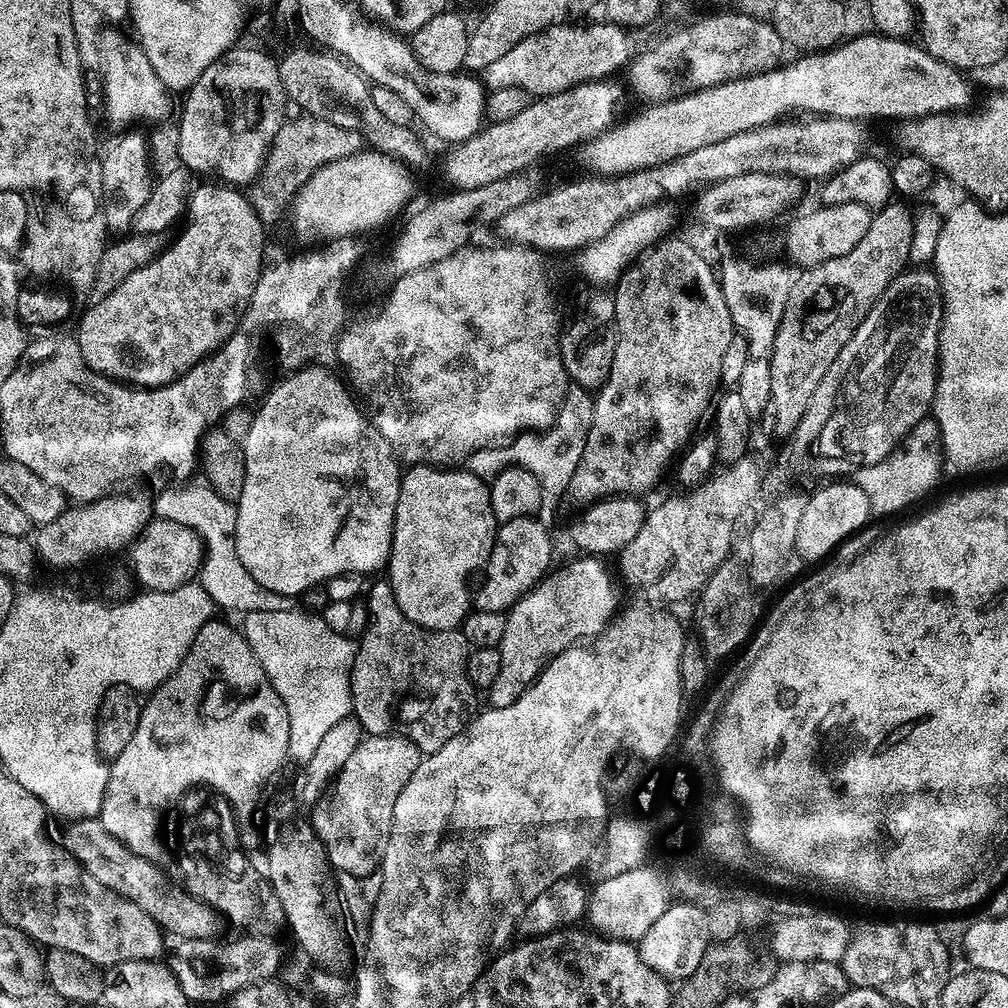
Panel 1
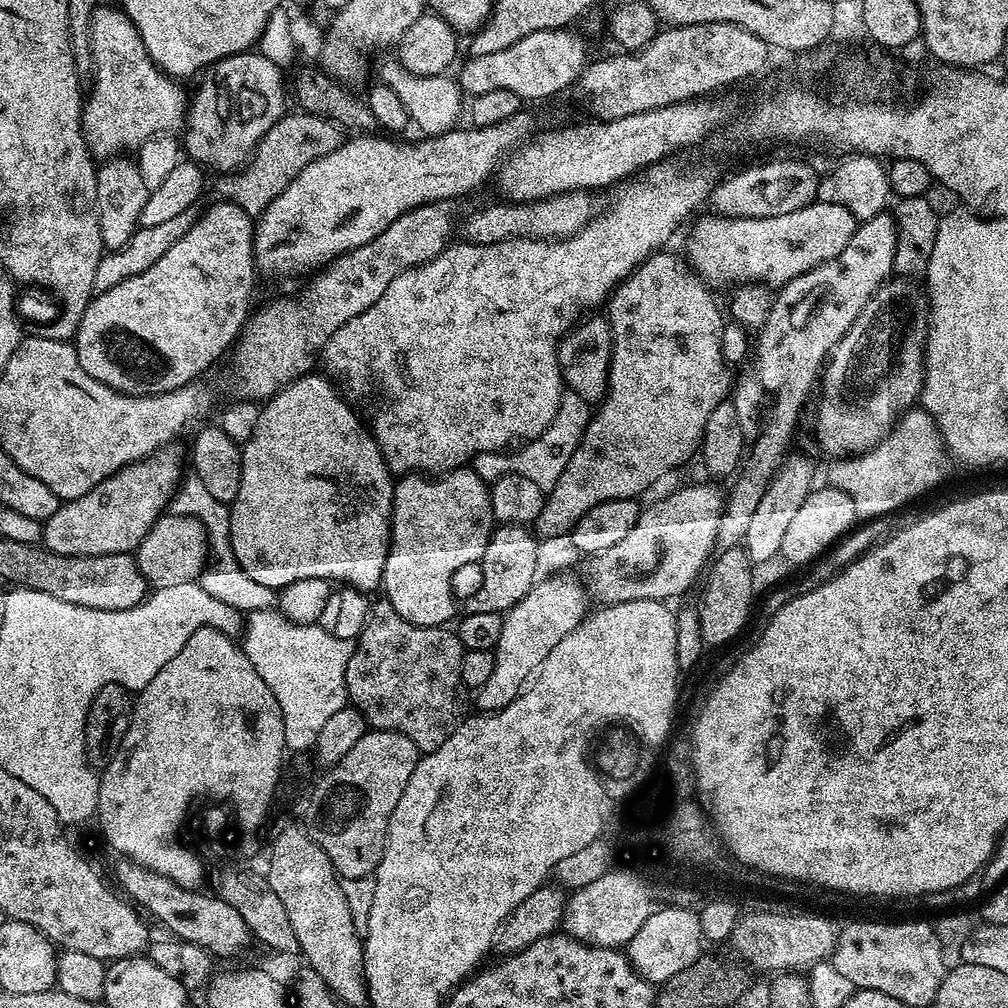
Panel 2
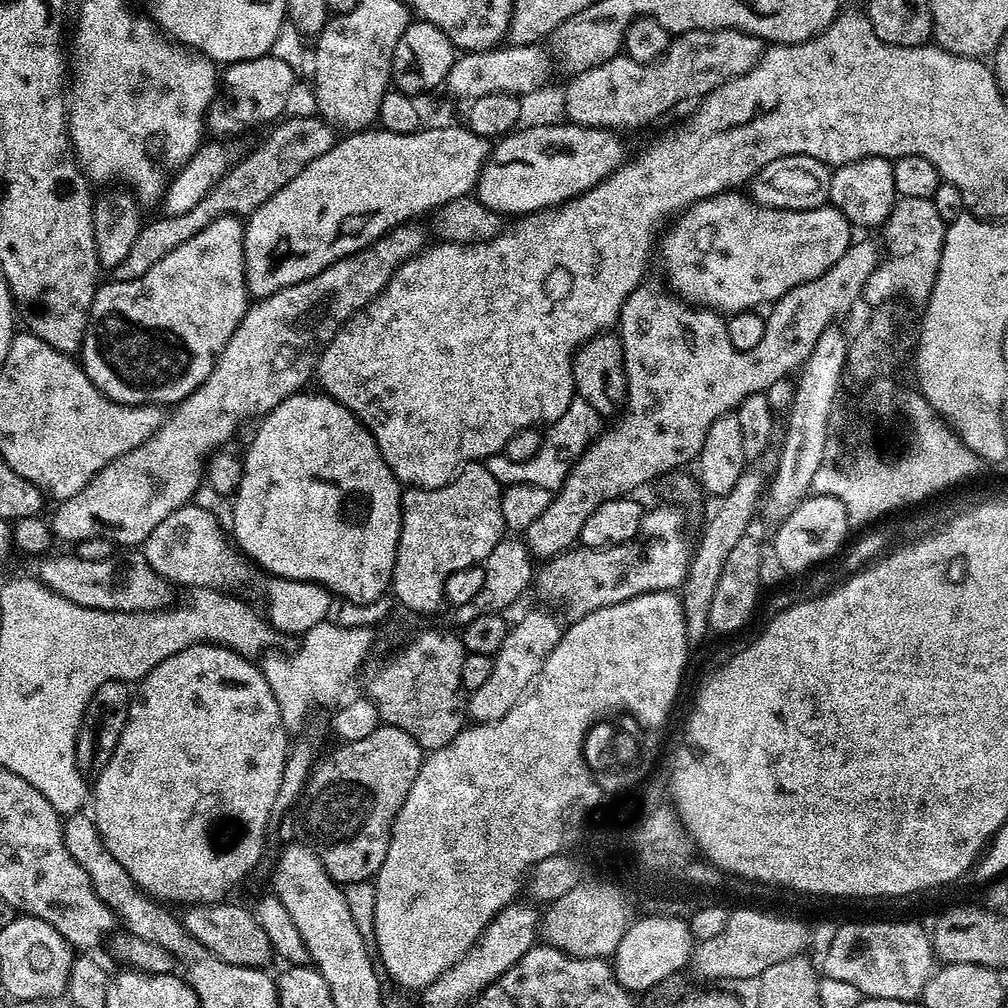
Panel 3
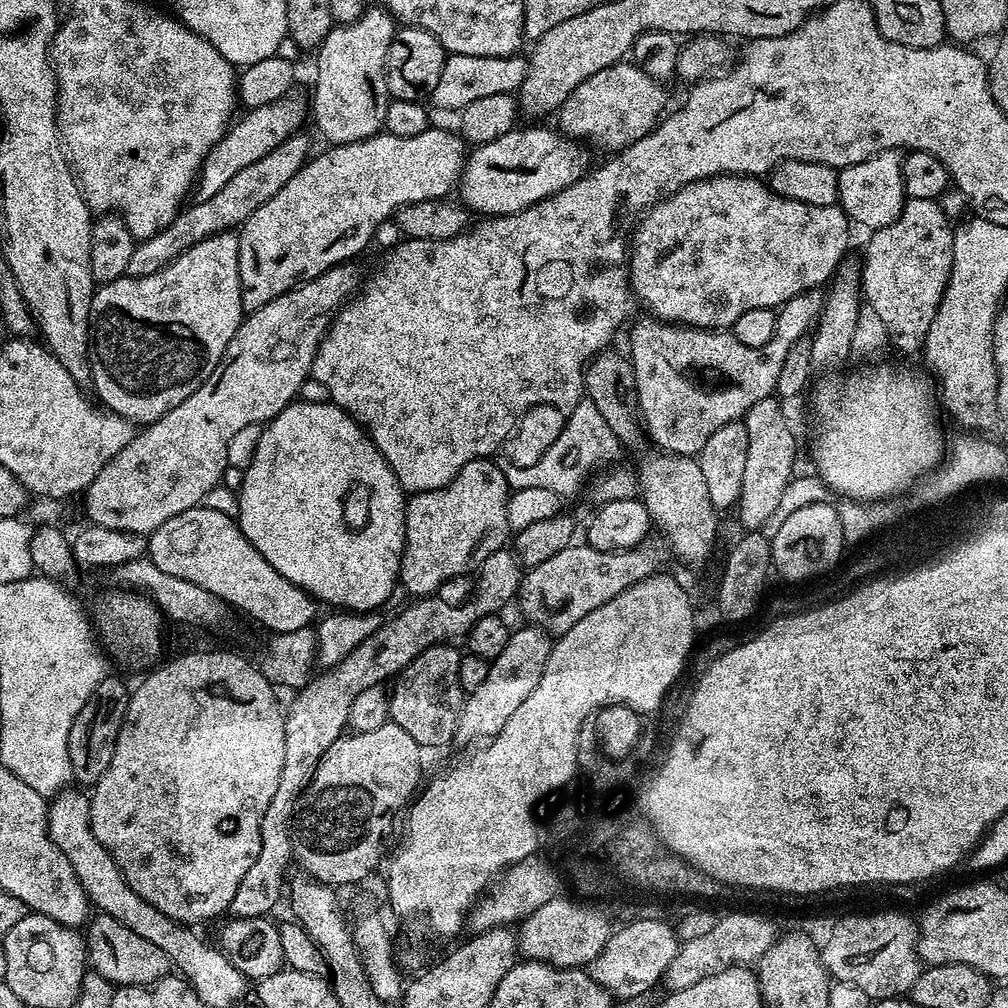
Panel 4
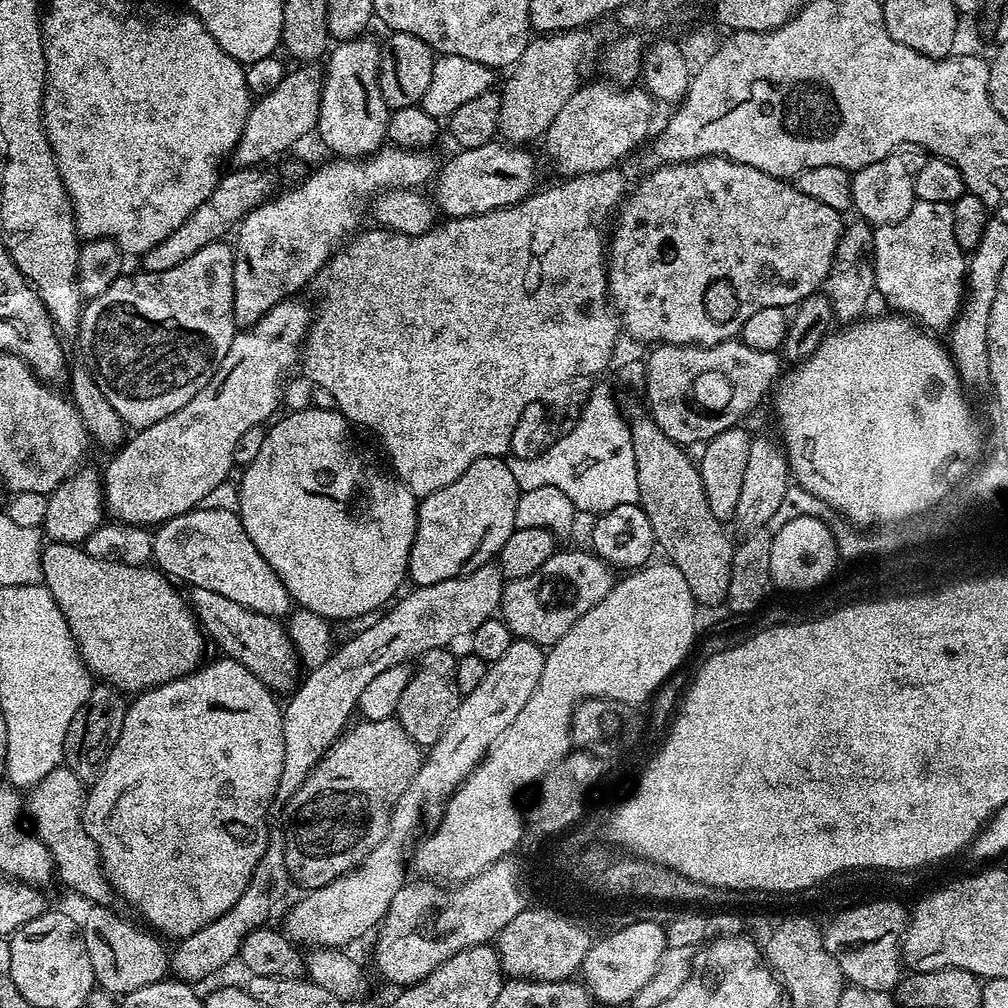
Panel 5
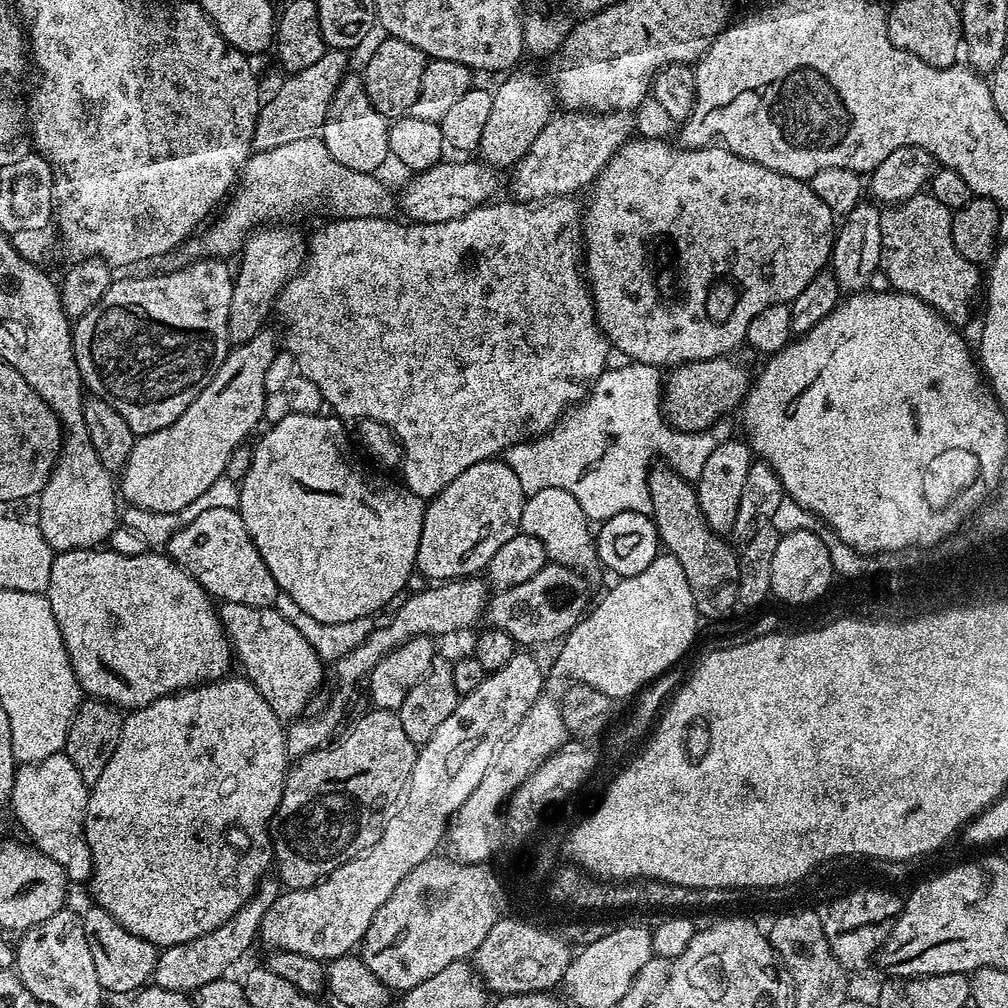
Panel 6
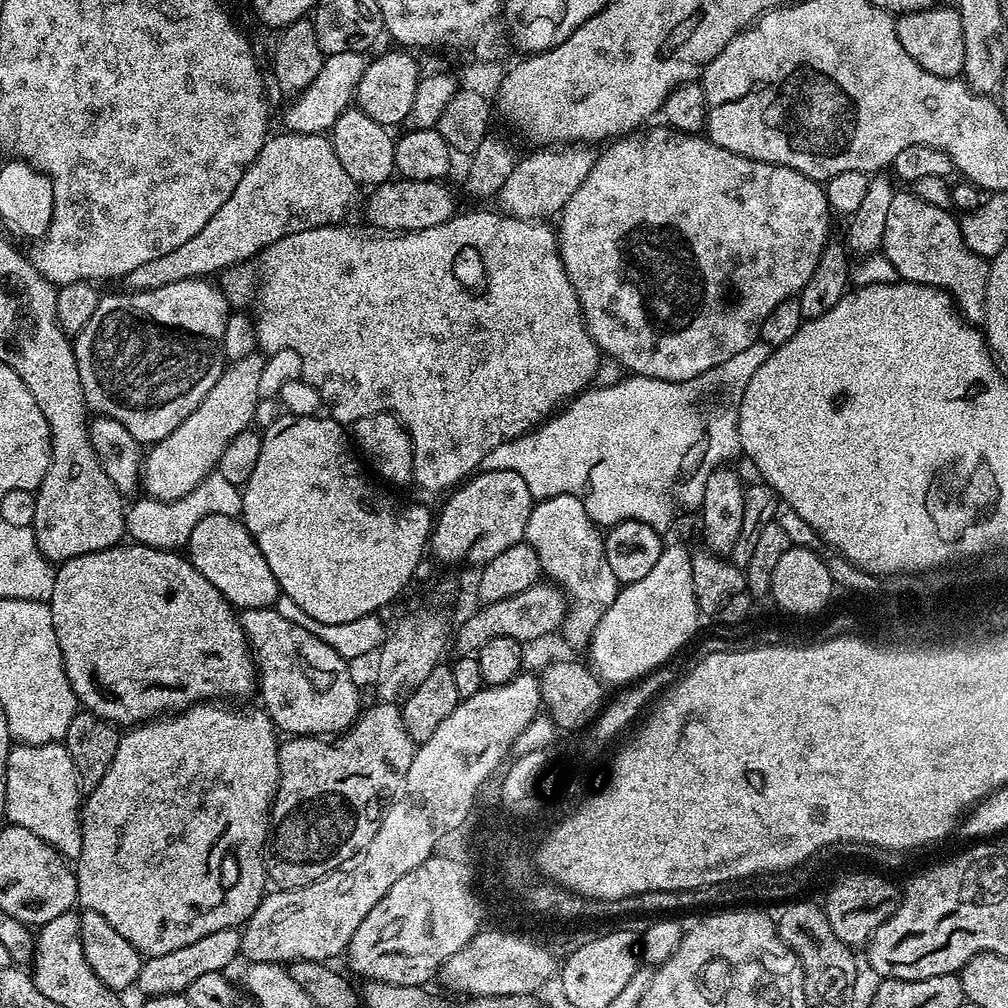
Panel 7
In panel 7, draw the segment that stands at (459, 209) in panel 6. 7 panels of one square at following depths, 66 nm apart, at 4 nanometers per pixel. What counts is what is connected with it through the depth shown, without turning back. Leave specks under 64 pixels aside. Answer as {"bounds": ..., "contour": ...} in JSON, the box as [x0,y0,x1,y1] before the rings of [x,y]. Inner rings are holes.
{"bounds":[364,178,457,233],"contour":[[[393,178],[387,184],[378,184],[371,189],[368,205],[364,212],[368,215],[367,223],[373,229],[385,233],[413,232],[426,230],[430,226],[445,224],[447,220],[457,215],[456,196],[447,188],[444,180],[406,180]]]}

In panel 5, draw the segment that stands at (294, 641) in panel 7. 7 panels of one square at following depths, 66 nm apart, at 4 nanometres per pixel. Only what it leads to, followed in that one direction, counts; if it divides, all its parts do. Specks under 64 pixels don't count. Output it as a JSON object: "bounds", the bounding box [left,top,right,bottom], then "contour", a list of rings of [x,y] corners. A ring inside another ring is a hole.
{"bounds":[186,588,302,694],"contour":[[[193,588],[187,593],[186,599],[207,639],[211,643],[213,640],[227,659],[246,666],[246,670],[250,670],[250,674],[257,676],[273,693],[288,694],[297,687],[302,665],[292,647],[287,627],[277,617],[238,606],[238,602],[230,602],[230,598],[214,594],[214,590]]]}

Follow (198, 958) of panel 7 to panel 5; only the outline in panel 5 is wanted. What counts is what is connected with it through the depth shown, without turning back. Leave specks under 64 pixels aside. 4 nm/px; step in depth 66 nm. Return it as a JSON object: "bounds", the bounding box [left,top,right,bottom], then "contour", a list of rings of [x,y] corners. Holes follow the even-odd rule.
{"bounds":[170,831,290,982],"contour":[[[273,831],[262,858],[258,858],[258,866],[254,866],[254,874],[250,874],[246,890],[242,890],[242,898],[238,898],[238,902],[234,902],[234,906],[226,910],[226,914],[214,918],[214,922],[202,926],[202,930],[183,937],[177,943],[180,945],[171,949],[170,968],[179,979],[197,982],[196,980],[204,980],[207,976],[214,975],[219,968],[226,967],[231,960],[235,961],[239,957],[246,934],[265,927],[271,921],[268,919],[271,918],[276,903],[287,894],[288,886],[290,887],[285,847],[285,833]]]}

